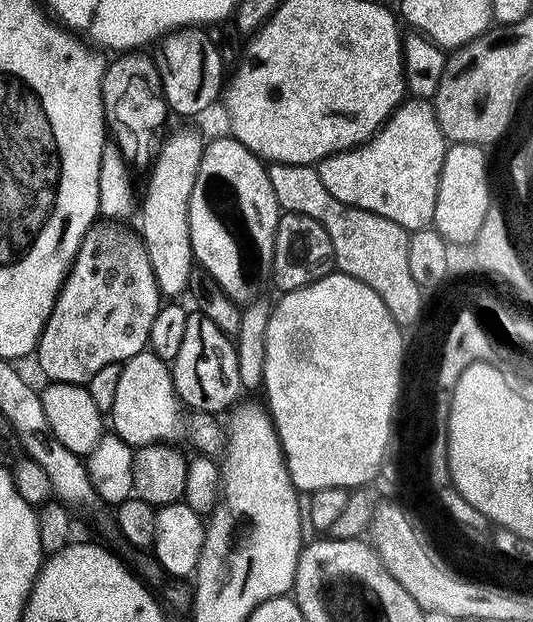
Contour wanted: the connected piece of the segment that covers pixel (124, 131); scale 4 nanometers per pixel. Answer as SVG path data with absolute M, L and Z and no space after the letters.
M141 51L118 54L106 64L102 77L102 103L108 134L128 166L141 171L148 170L154 162L155 133L169 116L167 103L152 76L151 79L148 76L156 72L154 60L143 54Z

